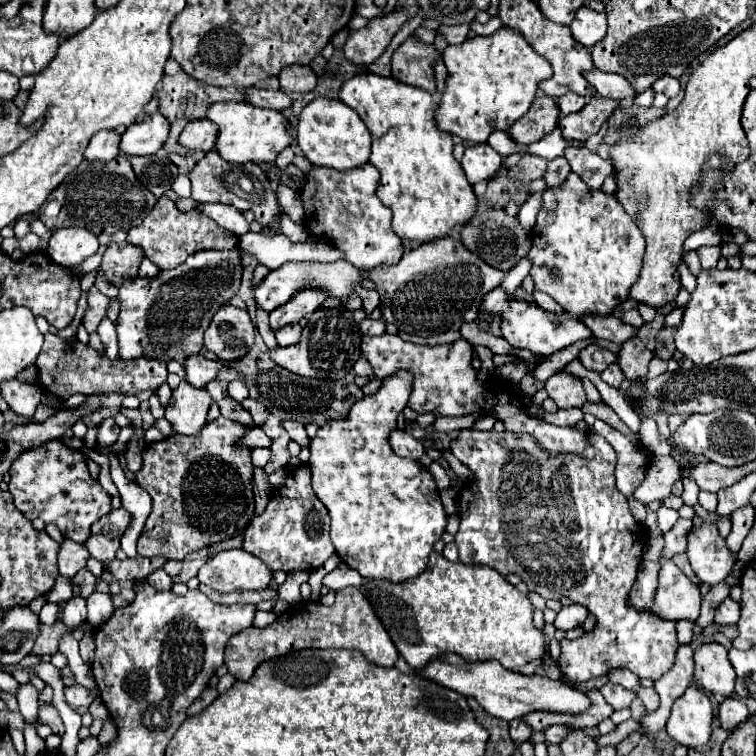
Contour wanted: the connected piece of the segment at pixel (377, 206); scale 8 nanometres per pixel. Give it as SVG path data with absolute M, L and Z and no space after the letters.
M372 164L358 166L356 170L312 168L306 172L306 186L300 194L306 210L304 226L310 234L342 250L344 260L362 270L370 270L380 264L396 264L404 254L400 238L392 234L392 214L376 196L378 182L380 172Z

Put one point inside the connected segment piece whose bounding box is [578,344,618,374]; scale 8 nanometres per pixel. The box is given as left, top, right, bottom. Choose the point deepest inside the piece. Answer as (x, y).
(595, 358)

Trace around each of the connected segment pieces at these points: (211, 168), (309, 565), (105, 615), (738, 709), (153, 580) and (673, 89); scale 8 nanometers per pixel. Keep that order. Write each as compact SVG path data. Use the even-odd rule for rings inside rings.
M212 150L196 162L196 168L190 172L190 182L192 182L192 198L196 202L218 202L218 204L228 204L238 210L252 210L256 216L256 222L262 228L268 230L278 230L278 220L282 216L282 208L278 204L278 196L264 174L264 170L252 162L244 166L236 166L230 162L224 162L218 154L212 154Z
M306 464L290 468L286 484L274 490L266 510L254 516L244 532L242 548L250 550L250 554L256 554L272 570L316 570L334 554L334 546L328 536L330 516L324 504L316 498L310 482L312 472Z
M92 592L86 602L88 602L88 622L92 626L104 624L112 616L112 612L114 612L114 604L112 604L110 594Z
M726 698L722 704L720 704L720 710L718 710L718 720L720 720L720 726L724 730L734 730L738 724L742 724L746 718L750 716L748 708L740 702L740 700L734 700L734 698Z
M156 570L156 574L150 574L148 578L146 578L146 582L148 584L152 584L154 588L158 588L158 590L170 590L172 588L172 578L164 572L164 570Z
M664 76L664 78L658 78L652 88L654 88L654 92L662 92L662 94L666 94L668 98L674 98L674 96L680 92L680 82L678 82L678 78Z

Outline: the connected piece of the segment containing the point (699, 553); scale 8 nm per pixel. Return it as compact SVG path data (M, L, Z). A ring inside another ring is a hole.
M706 522L694 526L688 532L686 556L700 582L706 582L710 586L724 582L734 566L734 554L726 548L724 538L718 534L718 528Z

